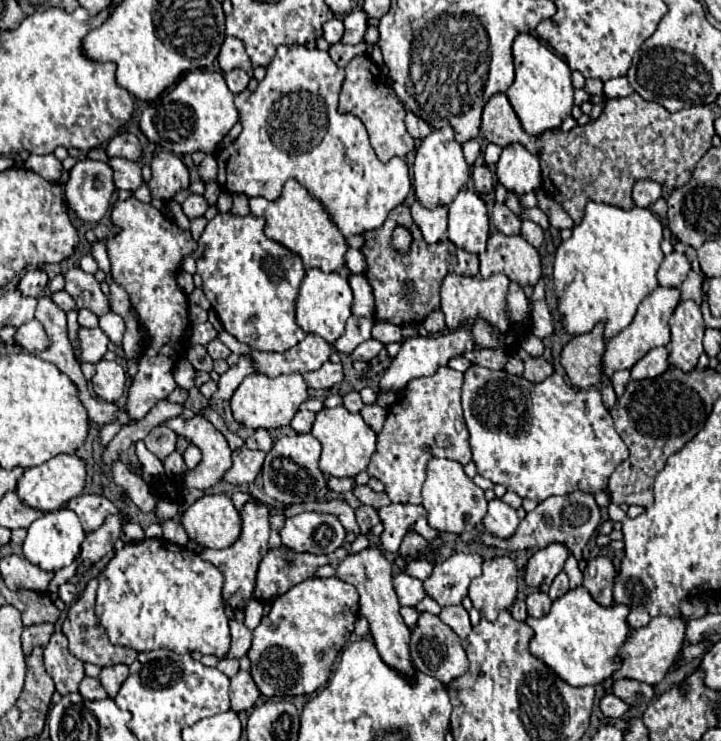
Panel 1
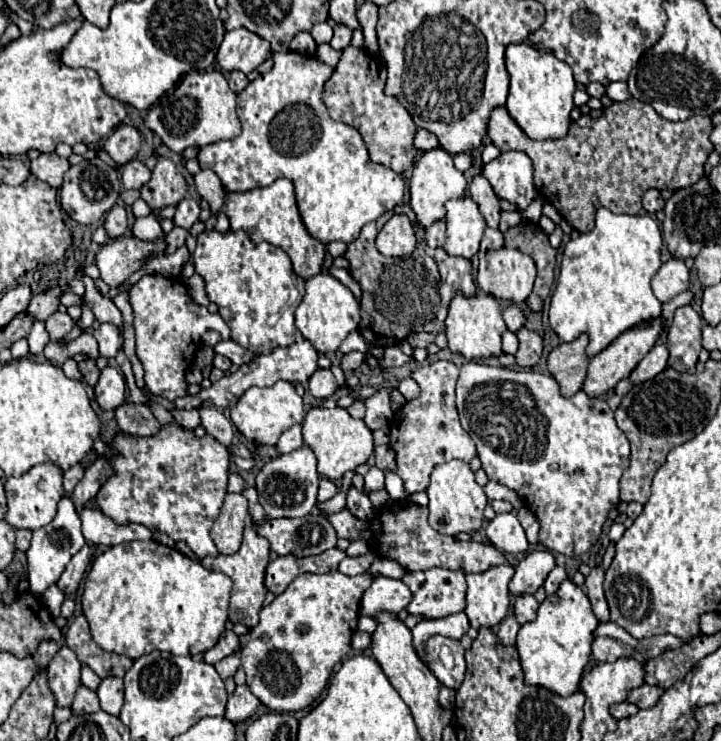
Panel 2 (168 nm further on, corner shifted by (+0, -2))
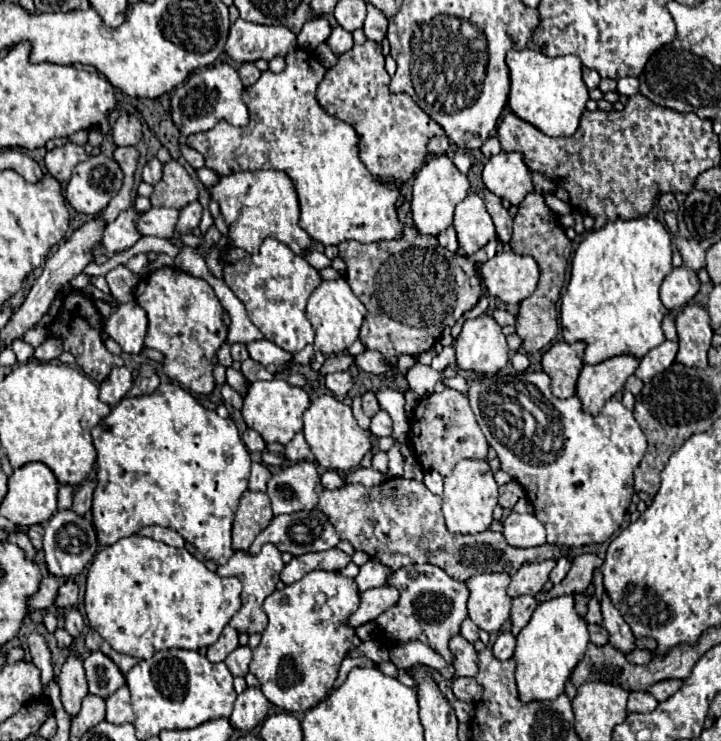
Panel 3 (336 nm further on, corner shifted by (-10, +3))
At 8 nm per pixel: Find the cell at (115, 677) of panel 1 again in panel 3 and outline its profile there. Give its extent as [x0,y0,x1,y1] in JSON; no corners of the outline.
[106,686,134,724]

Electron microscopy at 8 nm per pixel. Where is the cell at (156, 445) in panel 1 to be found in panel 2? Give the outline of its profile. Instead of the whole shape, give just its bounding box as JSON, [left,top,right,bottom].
[116,403,162,437]

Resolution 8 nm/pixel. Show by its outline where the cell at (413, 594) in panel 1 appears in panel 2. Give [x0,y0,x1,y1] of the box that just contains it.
[360,575,414,617]

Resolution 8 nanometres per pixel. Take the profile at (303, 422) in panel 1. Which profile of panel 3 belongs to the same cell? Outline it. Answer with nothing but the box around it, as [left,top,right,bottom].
[284,432,310,464]

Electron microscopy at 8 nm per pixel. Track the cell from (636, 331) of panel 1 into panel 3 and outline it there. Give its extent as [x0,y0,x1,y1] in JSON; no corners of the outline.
[576,356,640,416]

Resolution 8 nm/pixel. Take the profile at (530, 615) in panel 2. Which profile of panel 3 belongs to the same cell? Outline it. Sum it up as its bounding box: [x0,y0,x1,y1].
[510,596,538,636]

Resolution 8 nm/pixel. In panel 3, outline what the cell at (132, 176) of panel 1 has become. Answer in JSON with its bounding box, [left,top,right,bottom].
[142,158,162,186]

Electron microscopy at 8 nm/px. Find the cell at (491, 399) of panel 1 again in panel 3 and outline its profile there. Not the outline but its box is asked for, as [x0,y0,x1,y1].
[468,372,648,548]

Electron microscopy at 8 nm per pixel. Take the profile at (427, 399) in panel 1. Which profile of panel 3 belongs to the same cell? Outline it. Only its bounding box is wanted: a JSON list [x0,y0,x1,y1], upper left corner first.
[410,388,488,476]

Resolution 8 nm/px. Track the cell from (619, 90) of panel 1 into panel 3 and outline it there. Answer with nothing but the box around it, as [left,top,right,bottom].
[618,76,638,96]

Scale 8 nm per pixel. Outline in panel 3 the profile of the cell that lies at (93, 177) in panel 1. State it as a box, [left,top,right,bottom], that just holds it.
[64,154,122,216]

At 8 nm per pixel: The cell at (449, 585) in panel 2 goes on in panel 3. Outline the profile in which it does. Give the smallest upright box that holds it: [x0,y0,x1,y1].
[374,564,468,664]

